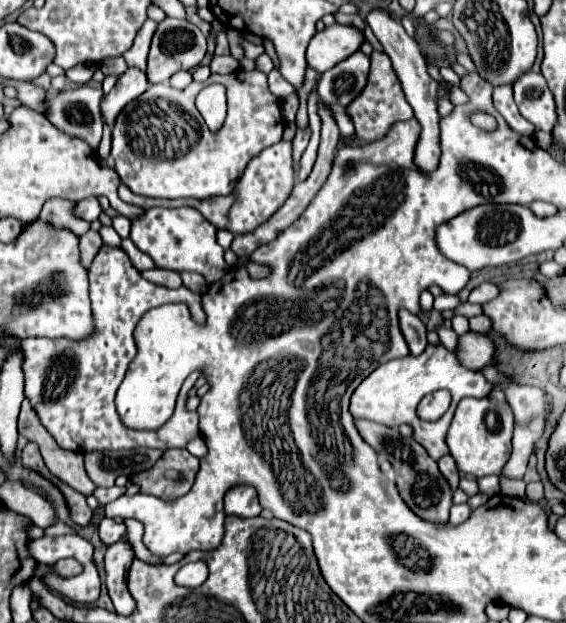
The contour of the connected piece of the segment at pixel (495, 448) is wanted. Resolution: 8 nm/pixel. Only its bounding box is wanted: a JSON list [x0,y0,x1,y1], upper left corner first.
[447,386,526,498]

